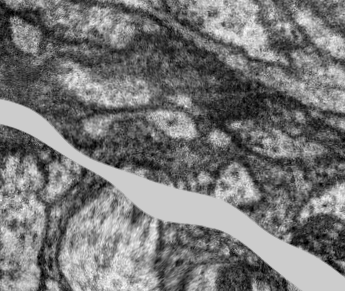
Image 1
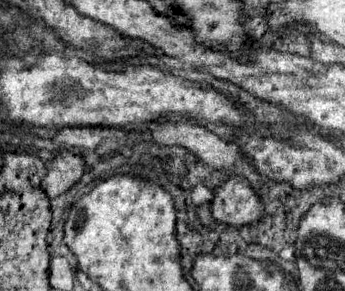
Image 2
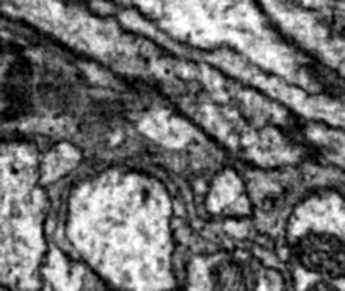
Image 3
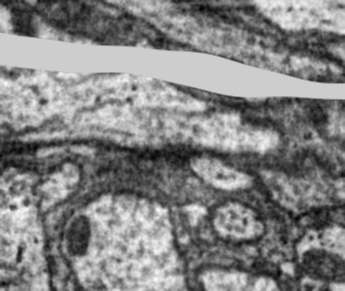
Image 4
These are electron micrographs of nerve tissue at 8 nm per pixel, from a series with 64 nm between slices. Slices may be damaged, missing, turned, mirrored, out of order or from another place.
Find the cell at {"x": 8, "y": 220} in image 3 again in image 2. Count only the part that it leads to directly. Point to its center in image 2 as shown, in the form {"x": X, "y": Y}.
{"x": 7, "y": 226}

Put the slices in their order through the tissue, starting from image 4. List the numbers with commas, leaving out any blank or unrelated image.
4, 2, 1, 3

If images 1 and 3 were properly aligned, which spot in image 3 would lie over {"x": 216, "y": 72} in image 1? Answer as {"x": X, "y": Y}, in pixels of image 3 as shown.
{"x": 211, "y": 81}

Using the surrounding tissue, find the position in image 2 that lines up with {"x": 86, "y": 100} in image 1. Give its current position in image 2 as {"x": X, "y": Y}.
{"x": 78, "y": 114}

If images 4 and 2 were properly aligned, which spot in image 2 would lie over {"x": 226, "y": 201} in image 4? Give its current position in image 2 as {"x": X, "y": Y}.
{"x": 230, "y": 184}

